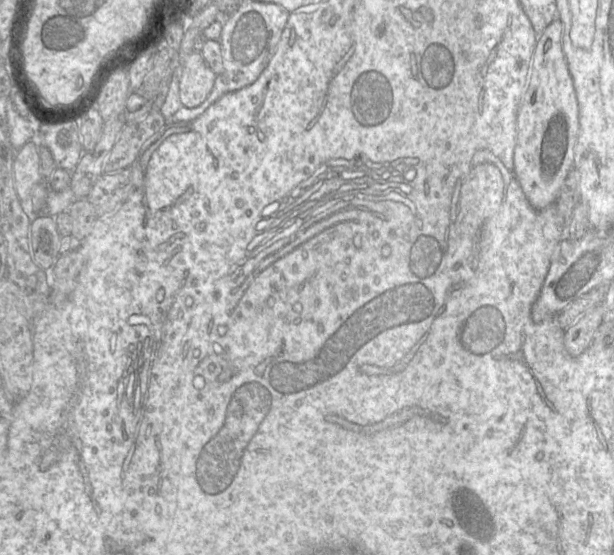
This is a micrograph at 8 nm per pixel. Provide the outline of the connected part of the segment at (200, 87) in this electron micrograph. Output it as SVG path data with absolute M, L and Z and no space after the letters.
M200 52L185 57L179 80L179 99L185 108L200 106L211 93L216 79Z

